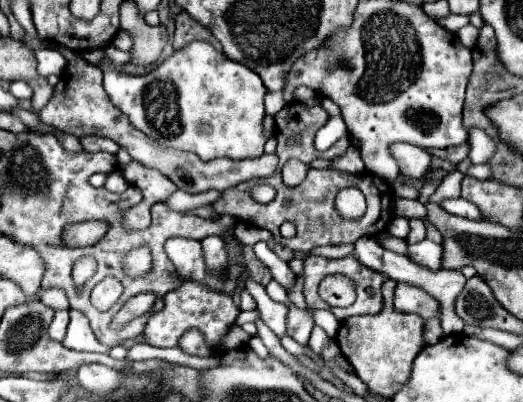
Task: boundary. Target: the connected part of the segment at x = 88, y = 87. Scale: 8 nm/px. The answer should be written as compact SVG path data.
M58 46L58 50L66 58L66 68L60 76L60 82L54 88L52 100L40 110L40 120L44 120L46 124L52 124L52 126L60 128L62 132L76 134L78 138L86 136L86 134L106 136L106 138L114 140L116 144L124 146L128 150L128 154L132 156L132 160L144 164L146 168L156 168L166 178L170 178L176 184L176 188L190 192L190 194L200 194L200 192L208 192L208 190L220 190L222 192L222 190L236 186L240 182L270 176L276 170L276 164L278 164L276 154L264 154L264 156L254 158L254 160L216 158L210 162L202 162L192 152L180 152L176 148L168 148L168 146L160 144L158 140L152 140L144 132L136 130L130 124L128 116L124 116L110 102L110 96L102 88L102 72L98 68L86 64L78 52L66 48L66 46Z

